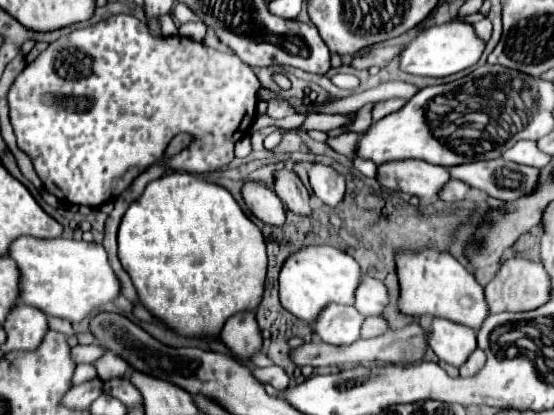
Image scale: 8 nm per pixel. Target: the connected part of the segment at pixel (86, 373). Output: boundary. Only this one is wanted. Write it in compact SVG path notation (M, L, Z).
M77 365L75 373L73 373L73 385L81 385L85 381L91 381L91 379L97 379L97 371L93 365Z

